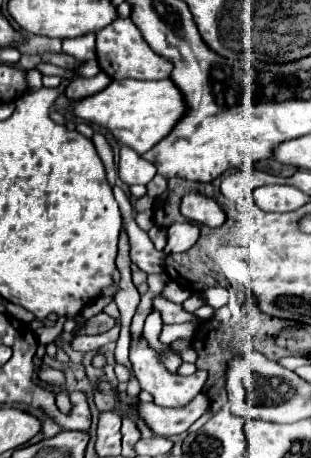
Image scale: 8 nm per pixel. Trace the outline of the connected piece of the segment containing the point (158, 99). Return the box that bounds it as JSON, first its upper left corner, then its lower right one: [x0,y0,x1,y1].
[68,78,186,154]

